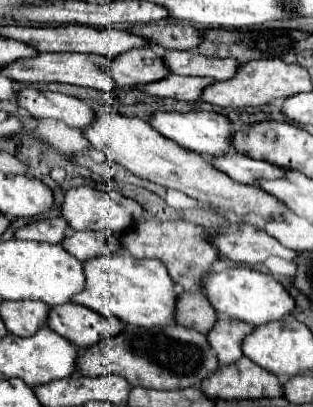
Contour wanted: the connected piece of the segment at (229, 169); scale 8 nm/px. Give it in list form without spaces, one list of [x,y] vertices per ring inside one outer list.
[[[237,151],[233,155],[217,157],[213,165],[219,171],[227,173],[237,183],[247,183],[247,185],[257,185],[257,179],[283,179],[285,177],[283,169],[263,163],[259,159],[253,159],[245,153],[237,153]]]

